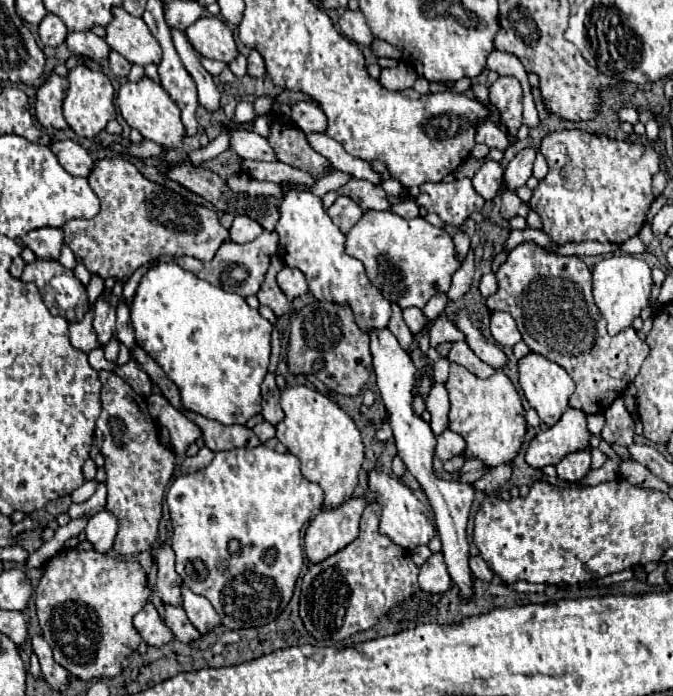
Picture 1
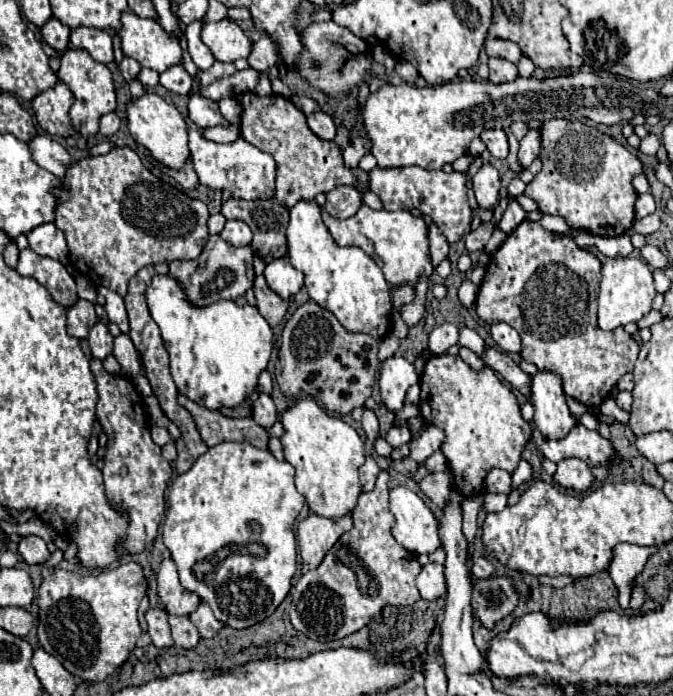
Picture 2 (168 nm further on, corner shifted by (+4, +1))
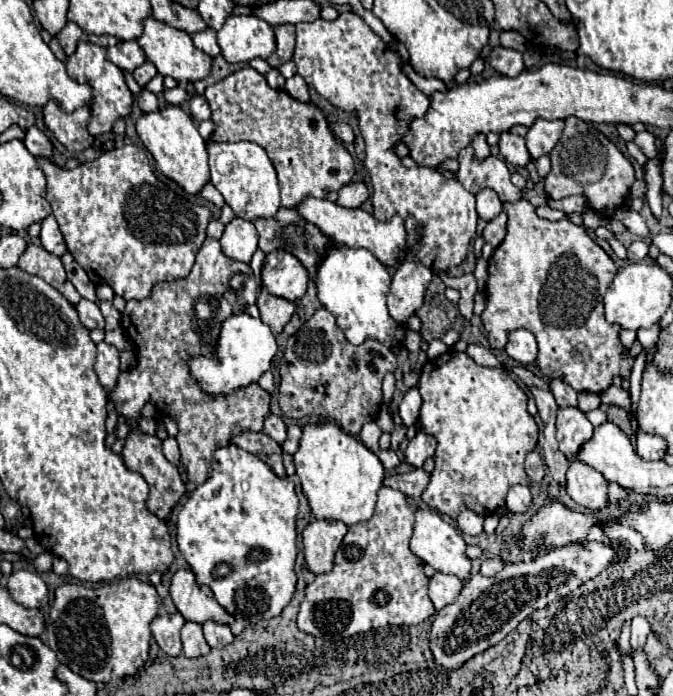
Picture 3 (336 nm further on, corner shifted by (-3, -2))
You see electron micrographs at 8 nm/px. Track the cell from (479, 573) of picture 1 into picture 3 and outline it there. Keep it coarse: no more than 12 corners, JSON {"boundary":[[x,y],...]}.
{"boundary":[[484,559],[480,573],[494,577],[504,567],[502,559]]}

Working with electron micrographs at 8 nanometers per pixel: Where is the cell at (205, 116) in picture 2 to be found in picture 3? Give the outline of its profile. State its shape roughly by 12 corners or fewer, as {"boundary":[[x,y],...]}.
{"boundary":[[202,95],[190,101],[190,113],[198,123],[212,115],[208,101]]}

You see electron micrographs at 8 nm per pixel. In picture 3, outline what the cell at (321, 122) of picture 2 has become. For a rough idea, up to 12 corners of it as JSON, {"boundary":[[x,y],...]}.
{"boundary":[[332,123],[332,133],[342,143],[354,141],[348,123]]}

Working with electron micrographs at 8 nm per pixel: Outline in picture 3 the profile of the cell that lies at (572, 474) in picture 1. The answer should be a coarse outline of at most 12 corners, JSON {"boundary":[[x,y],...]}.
{"boundary":[[582,461],[566,473],[568,495],[604,509],[608,481]]}

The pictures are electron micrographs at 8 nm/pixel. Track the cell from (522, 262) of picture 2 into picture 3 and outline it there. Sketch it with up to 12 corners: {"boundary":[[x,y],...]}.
{"boundary":[[504,203],[490,347],[524,327],[578,393],[630,379],[604,319],[612,259],[586,227]]}

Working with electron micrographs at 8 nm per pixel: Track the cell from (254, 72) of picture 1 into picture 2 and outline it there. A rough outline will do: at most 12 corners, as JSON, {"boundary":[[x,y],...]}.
{"boundary":[[271,36],[255,42],[247,58],[257,72],[269,72],[277,56]]}

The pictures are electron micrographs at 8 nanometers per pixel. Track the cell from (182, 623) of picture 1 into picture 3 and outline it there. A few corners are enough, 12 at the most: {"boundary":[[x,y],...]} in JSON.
{"boundary":[[186,623],[182,643],[186,657],[200,657],[210,651],[202,625]]}

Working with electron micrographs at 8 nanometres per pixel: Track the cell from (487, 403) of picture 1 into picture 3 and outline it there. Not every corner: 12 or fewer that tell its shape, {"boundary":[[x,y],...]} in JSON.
{"boundary":[[460,351],[422,367],[422,493],[456,519],[530,485],[526,393]]}

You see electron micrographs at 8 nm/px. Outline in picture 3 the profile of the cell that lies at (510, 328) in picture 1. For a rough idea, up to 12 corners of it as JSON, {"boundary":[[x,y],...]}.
{"boundary":[[526,329],[508,335],[506,353],[518,363],[534,363],[536,339]]}

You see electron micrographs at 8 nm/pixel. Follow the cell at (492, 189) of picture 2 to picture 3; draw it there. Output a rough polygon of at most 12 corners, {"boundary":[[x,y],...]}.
{"boundary":[[496,191],[476,195],[476,211],[484,221],[498,217],[502,201]]}

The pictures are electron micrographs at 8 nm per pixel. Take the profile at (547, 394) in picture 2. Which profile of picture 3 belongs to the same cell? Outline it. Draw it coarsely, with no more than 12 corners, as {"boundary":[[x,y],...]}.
{"boundary":[[558,407],[556,439],[570,459],[594,427],[578,407]]}

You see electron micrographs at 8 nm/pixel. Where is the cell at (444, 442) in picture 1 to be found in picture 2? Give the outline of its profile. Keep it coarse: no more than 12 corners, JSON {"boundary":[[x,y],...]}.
{"boundary":[[425,426],[409,442],[411,458],[423,464],[443,444],[443,430]]}

